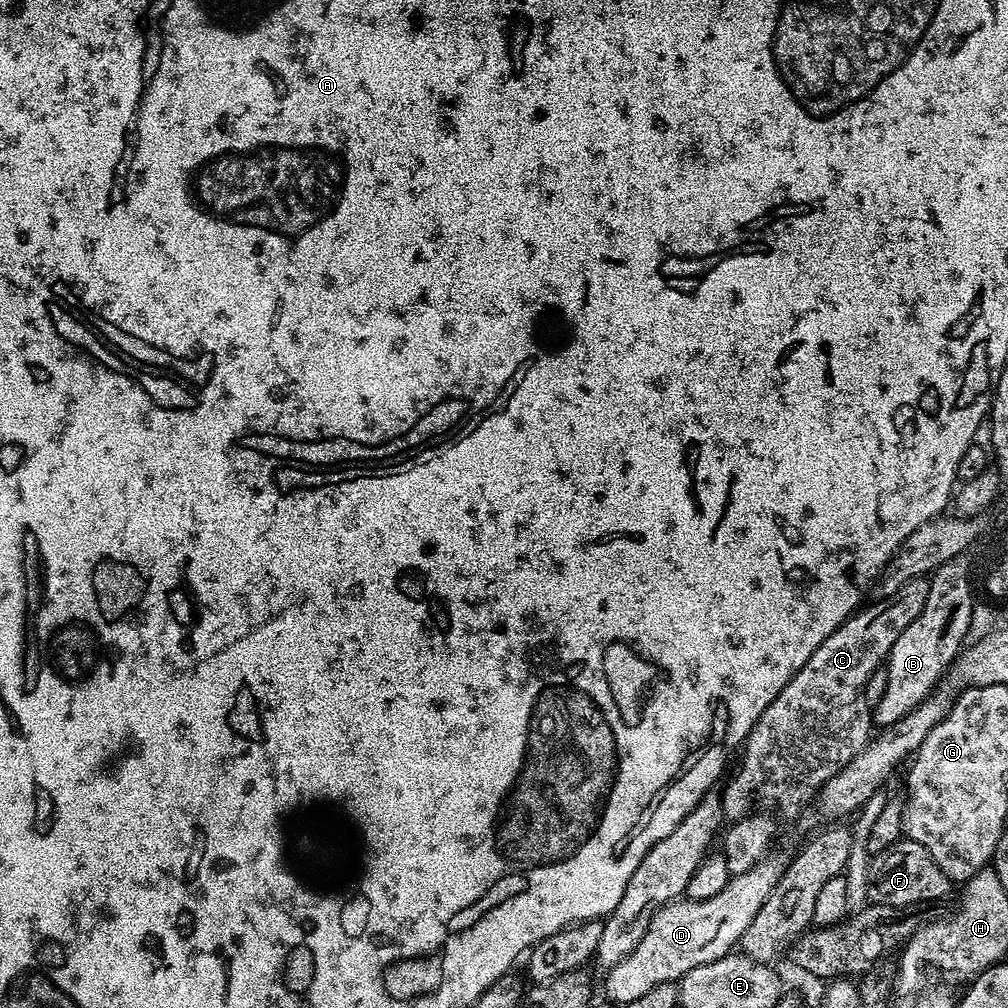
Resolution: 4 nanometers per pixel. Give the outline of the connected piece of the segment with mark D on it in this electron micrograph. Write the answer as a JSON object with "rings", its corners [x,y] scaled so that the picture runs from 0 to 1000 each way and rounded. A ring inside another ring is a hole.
{"rings":[[[763,851],[740,867],[727,869],[716,883],[716,887],[710,887],[708,891],[700,893],[676,891],[660,897],[658,901],[652,901],[647,906],[647,914],[641,923],[641,931],[633,935],[633,938],[620,952],[602,963],[603,973],[600,974],[599,980],[603,983],[604,990],[612,992],[615,998],[621,998],[629,994],[629,990],[637,990],[637,986],[649,982],[649,978],[674,974],[682,964],[688,962],[688,958],[700,958],[700,954],[708,954],[712,950],[723,947],[733,938],[736,927],[740,927],[740,919],[744,919],[744,915],[752,911],[752,903],[756,903],[760,891],[764,891],[768,879],[773,875],[779,862],[777,856],[774,858],[769,851]]]}

